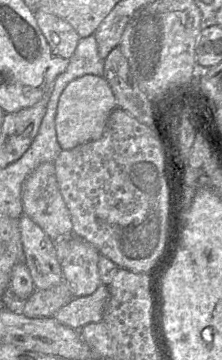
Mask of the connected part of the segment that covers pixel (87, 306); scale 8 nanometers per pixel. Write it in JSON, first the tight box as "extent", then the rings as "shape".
{"extent":[52,283,108,329],"shape":[[[101,283],[91,295],[73,297],[52,317],[73,329],[80,329],[89,323],[100,322],[104,315],[108,297],[108,286]]]}

